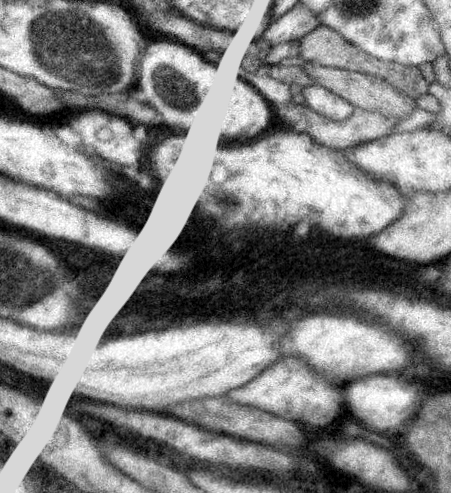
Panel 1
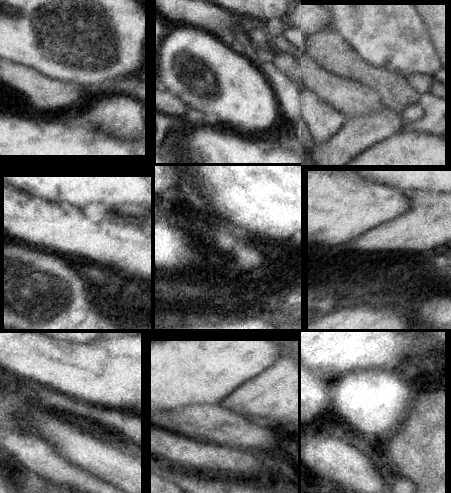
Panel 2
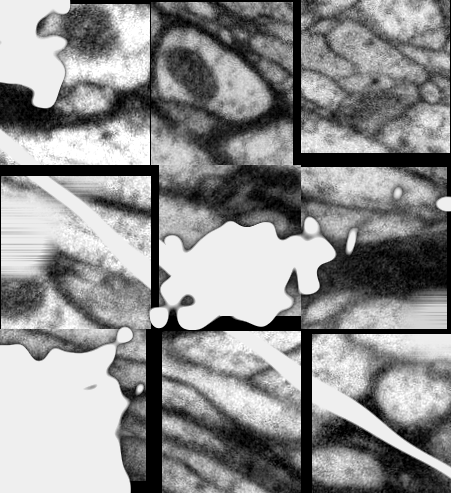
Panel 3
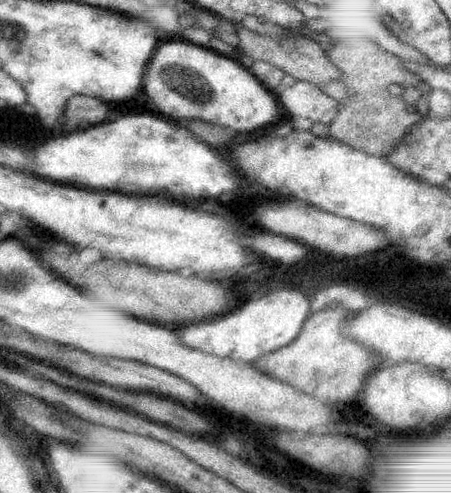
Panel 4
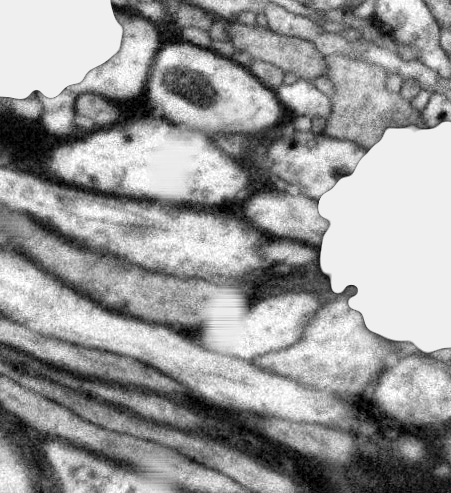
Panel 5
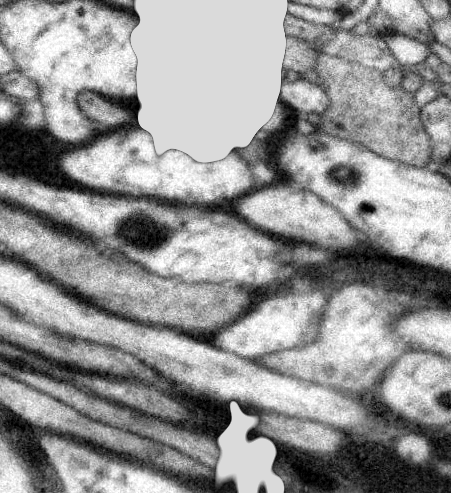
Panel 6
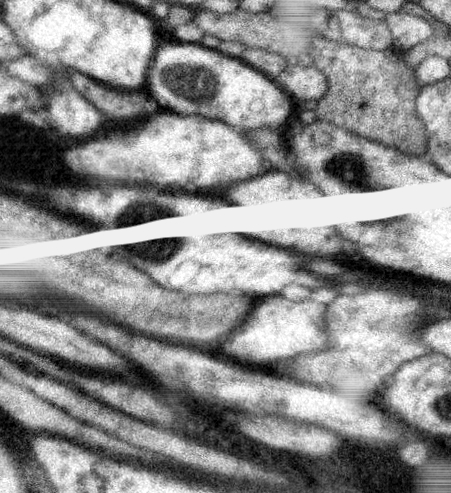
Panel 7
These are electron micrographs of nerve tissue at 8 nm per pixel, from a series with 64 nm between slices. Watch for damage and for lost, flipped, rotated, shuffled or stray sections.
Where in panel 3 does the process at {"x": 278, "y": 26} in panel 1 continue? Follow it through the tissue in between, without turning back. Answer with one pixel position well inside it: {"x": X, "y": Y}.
{"x": 327, "y": 5}

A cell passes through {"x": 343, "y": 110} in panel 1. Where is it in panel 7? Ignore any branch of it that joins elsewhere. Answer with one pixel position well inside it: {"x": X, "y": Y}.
{"x": 305, "y": 84}

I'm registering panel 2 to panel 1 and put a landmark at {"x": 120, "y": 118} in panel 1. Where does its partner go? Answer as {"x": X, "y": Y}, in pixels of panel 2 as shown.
{"x": 126, "y": 99}

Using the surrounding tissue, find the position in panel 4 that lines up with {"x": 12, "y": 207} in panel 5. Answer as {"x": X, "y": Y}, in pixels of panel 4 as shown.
{"x": 13, "y": 207}

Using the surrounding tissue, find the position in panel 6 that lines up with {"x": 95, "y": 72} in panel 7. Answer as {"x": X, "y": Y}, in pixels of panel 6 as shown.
{"x": 98, "y": 84}

